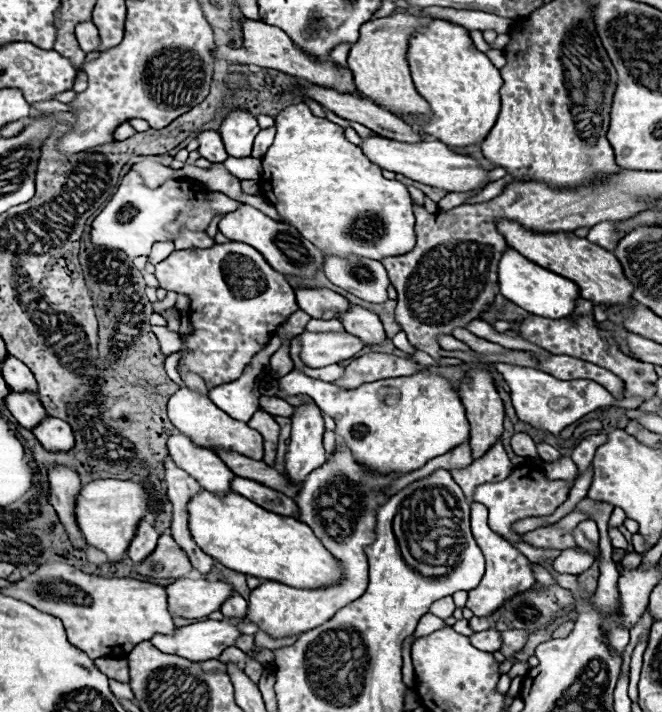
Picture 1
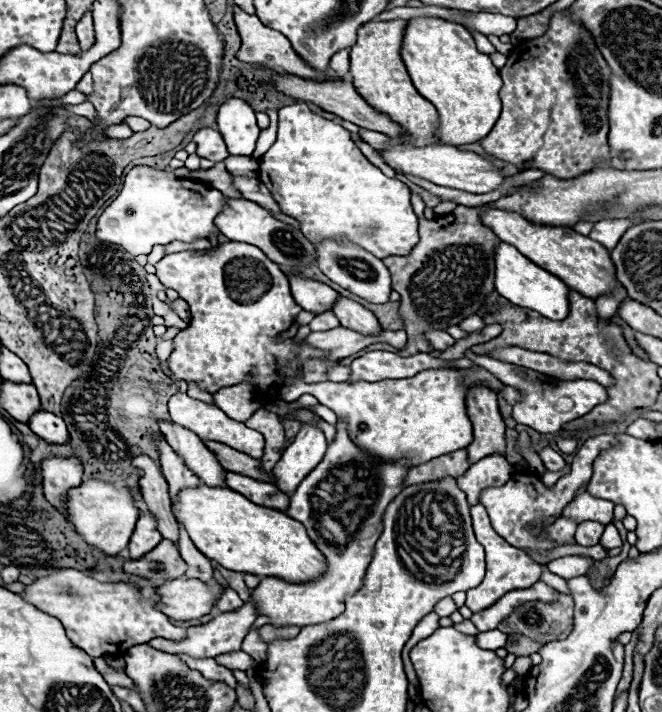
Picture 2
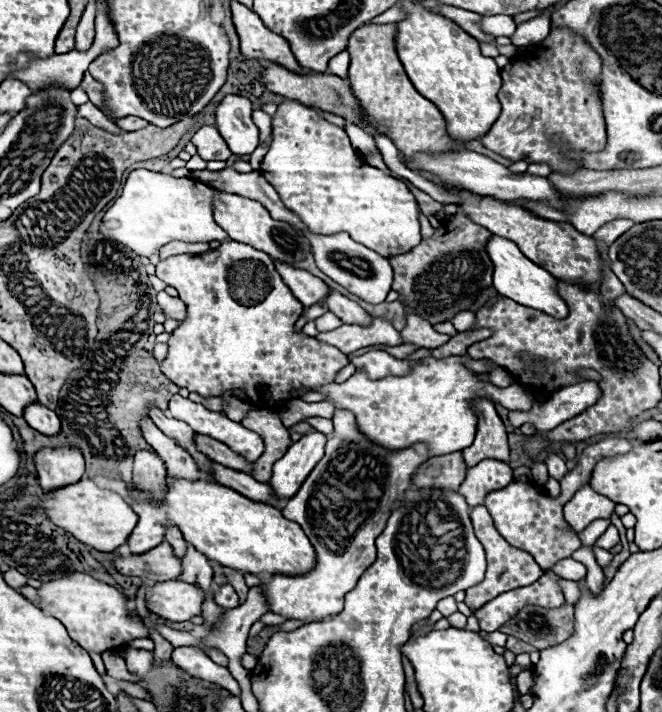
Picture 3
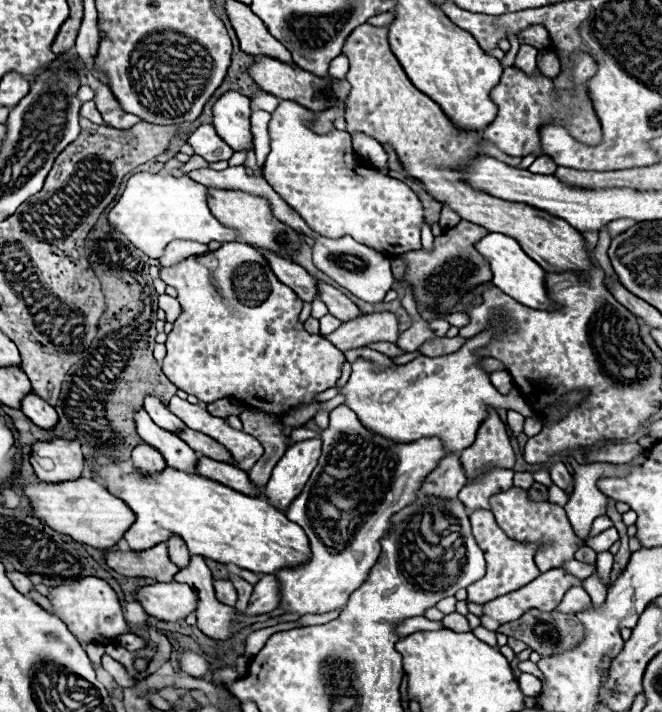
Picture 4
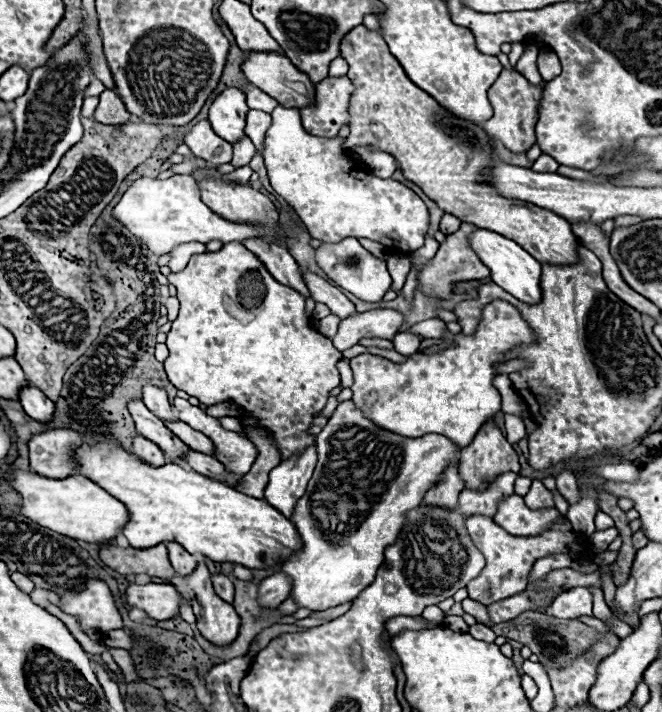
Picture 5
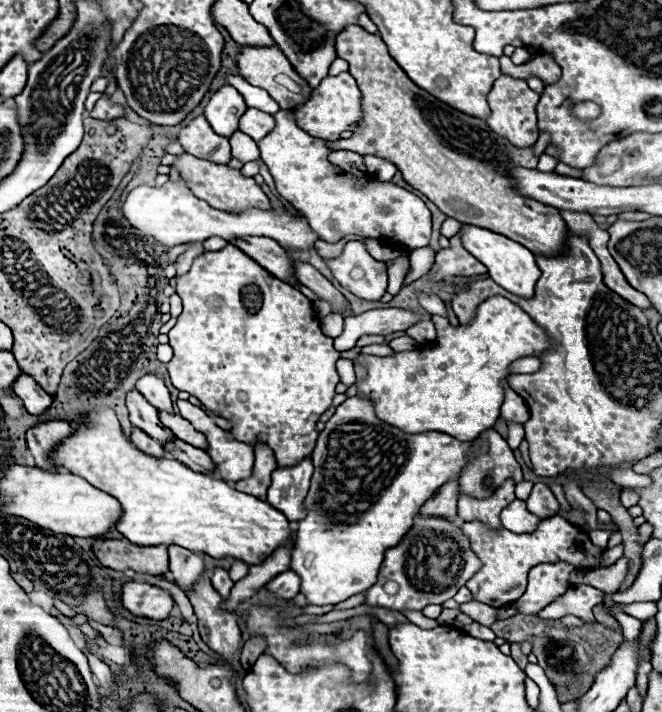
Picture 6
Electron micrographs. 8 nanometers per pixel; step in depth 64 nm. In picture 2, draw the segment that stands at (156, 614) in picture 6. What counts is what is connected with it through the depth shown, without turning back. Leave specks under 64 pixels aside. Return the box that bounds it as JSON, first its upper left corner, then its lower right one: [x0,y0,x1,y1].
[156,578,222,620]

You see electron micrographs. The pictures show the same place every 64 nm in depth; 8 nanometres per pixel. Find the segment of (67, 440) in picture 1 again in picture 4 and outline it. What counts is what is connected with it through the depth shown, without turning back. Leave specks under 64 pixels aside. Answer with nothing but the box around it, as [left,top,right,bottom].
[22,394,58,428]

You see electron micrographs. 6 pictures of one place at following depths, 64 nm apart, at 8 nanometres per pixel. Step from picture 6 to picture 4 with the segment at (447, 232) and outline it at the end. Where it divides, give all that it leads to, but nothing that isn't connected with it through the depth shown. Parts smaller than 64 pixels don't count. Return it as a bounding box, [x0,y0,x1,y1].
[439,207,461,230]

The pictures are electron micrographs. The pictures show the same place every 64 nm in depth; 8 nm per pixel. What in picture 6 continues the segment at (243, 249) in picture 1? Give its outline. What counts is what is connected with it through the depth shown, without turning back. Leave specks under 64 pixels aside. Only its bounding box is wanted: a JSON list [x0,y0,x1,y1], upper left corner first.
[168,244,340,466]

